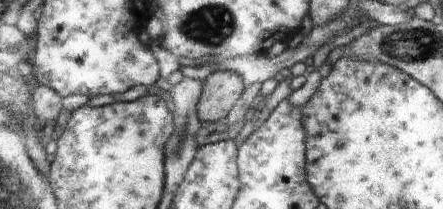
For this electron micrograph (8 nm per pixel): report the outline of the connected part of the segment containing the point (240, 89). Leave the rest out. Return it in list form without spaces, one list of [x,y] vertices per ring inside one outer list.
[[[215,70],[202,83],[202,94],[197,104],[197,117],[203,122],[223,119],[236,101],[243,101],[245,81],[238,73]]]

